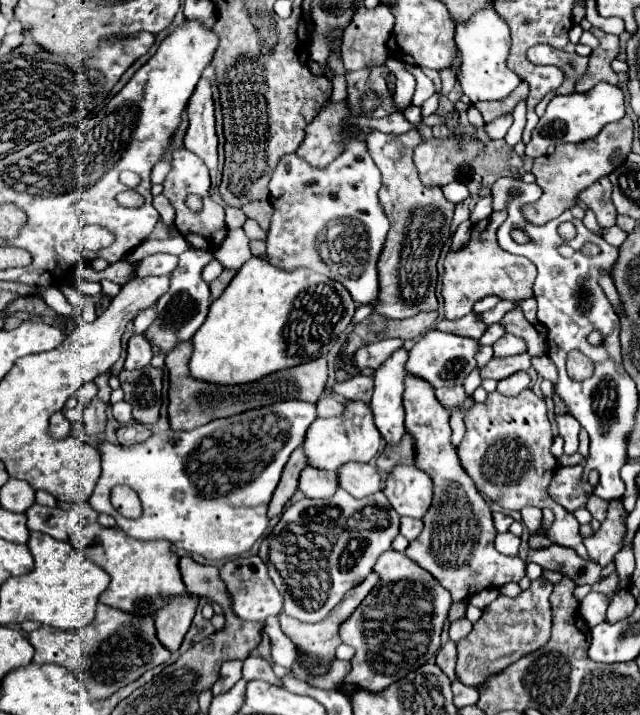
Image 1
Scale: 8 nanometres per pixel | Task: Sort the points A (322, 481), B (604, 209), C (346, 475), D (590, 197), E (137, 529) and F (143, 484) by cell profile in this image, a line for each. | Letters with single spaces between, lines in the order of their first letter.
A
B D
C
E F

